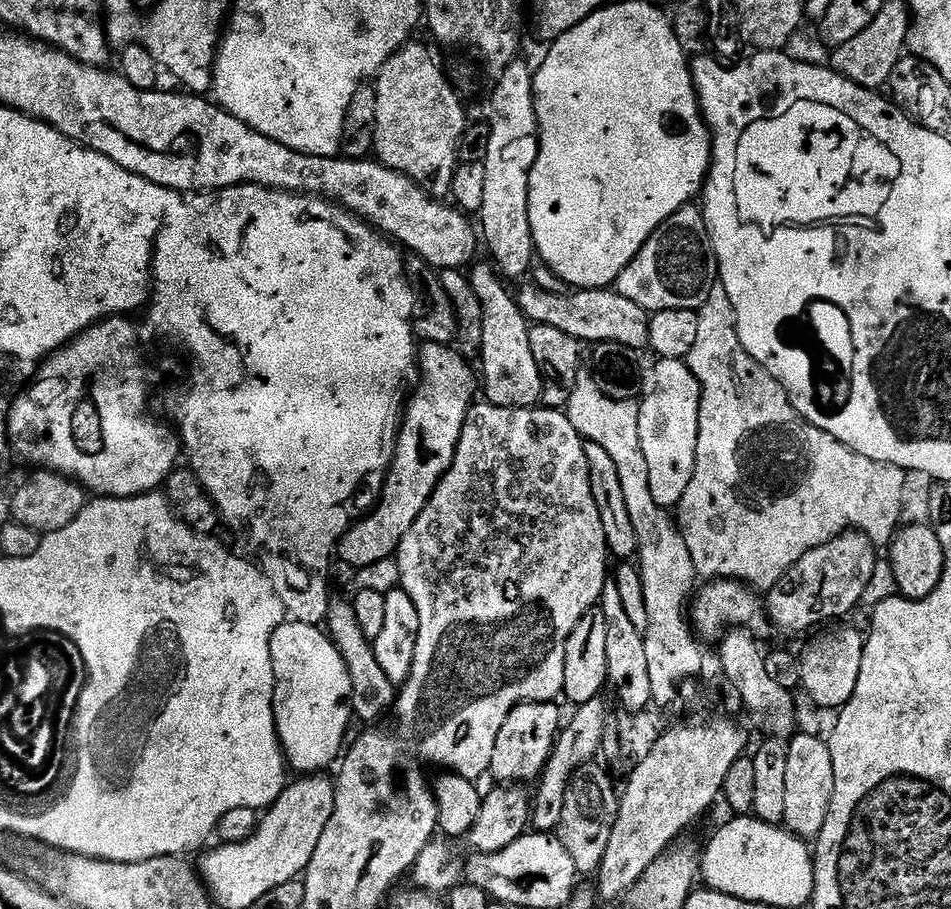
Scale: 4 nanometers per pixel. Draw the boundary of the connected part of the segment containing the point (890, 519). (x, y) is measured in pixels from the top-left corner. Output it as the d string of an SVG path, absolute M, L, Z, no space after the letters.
M722 287L710 290L710 298L698 309L698 339L694 342L694 350L686 357L688 368L694 378L700 383L700 430L698 432L698 454L694 462L694 478L690 478L690 486L686 486L686 494L682 494L678 505L678 527L682 538L686 542L686 550L690 550L690 558L694 558L694 566L701 577L718 580L739 580L756 590L773 588L776 583L810 550L830 542L842 532L855 530L865 532L872 543L877 546L891 545L894 533L901 523L900 511L904 508L904 479L906 473L903 468L890 466L882 462L874 462L862 454L847 448L838 438L826 434L809 420L804 420L794 410L784 387L775 380L762 365L742 346L736 329L736 315L730 306L730 298Z

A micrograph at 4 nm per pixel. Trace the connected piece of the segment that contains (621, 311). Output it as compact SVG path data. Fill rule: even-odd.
M533 282L527 284L521 292L515 293L515 298L532 324L554 326L554 330L562 330L562 334L570 334L581 342L605 340L618 342L622 346L630 346L637 350L649 347L649 313L645 312L642 306L638 306L638 302L630 302L630 298L622 298L622 294L618 294L615 290L585 288L552 291Z

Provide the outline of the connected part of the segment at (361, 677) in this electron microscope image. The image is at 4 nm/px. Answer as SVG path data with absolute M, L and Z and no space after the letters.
M336 598L329 599L328 602L328 618L326 621L326 631L328 637L332 639L332 645L342 654L342 658L346 662L346 670L350 674L350 690L352 691L352 711L355 719L372 720L368 722L376 722L384 711L391 709L395 705L396 697L398 695L397 685L390 682L390 678L386 678L386 674L382 670L382 666L378 666L378 658L376 657L376 650L373 641L366 638L366 634L362 634L362 626L358 626L358 618L354 614L354 606L351 599L336 600Z

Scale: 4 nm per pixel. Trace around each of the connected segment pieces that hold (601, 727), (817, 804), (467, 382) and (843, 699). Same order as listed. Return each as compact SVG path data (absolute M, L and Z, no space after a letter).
M597 698L579 705L575 709L576 712L572 717L563 721L560 729L560 735L556 737L556 744L552 748L550 758L546 762L546 766L541 770L538 777L538 785L540 789L537 790L536 796L531 797L530 803L532 805L532 815L530 817L530 824L537 832L547 832L549 834L555 833L556 827L562 822L562 806L566 804L566 786L571 782L572 776L584 764L595 761L598 753L601 751L602 743L604 741L604 734L609 729L608 724L608 708L603 704L603 699Z
M796 734L788 740L786 758L786 814L783 827L805 842L815 842L826 826L826 814L830 810L830 798L834 798L834 762L830 758L827 739Z
M425 343L423 347L419 349L418 352L418 379L406 401L406 411L402 416L402 423L400 425L400 435L396 438L396 454L392 457L392 462L390 467L387 469L386 475L388 477L384 480L384 489L380 492L380 501L376 504L376 513L373 516L368 516L365 518L361 524L353 523L351 527L349 527L348 531L344 533L343 536L340 537L340 542L338 545L338 560L340 560L344 564L349 564L352 567L352 570L359 570L361 568L365 568L366 566L370 566L374 562L382 562L383 560L387 560L389 558L395 557L397 548L400 547L400 543L402 542L402 538L407 532L410 530L410 526L414 526L414 522L418 518L418 514L422 514L422 510L426 502L432 496L432 491L436 489L438 486L438 482L441 478L444 477L444 472L452 465L454 460L454 454L456 453L456 447L458 446L458 438L462 434L462 426L464 425L464 419L468 416L468 410L472 407L474 403L474 397L472 395L477 395L478 392L478 376L474 371L472 373L472 368L469 361L460 353L455 347L446 345L446 344L430 344Z
M838 624L813 635L810 644L801 653L801 689L820 708L838 710L853 696L861 674L865 637L850 626Z

